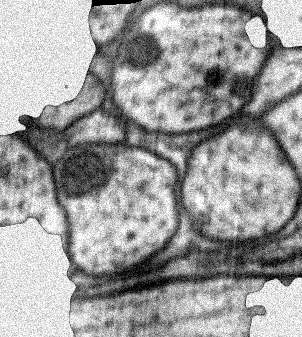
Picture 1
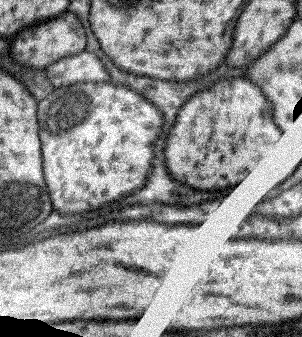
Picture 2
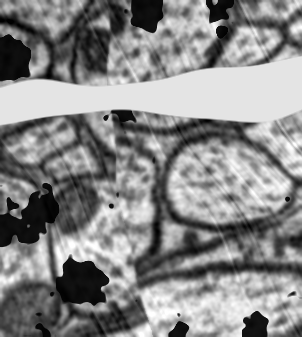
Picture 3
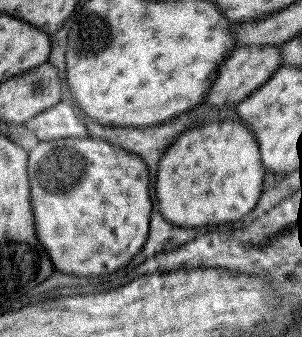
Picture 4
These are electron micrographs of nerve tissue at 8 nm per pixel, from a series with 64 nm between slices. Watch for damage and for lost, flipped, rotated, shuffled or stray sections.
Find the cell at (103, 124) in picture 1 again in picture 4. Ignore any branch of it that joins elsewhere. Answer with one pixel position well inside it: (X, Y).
(62, 120)

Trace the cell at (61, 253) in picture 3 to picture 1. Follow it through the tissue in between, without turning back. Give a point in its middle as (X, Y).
(118, 197)

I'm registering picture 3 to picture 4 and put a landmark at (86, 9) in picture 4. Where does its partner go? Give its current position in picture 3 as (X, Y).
(90, 25)

